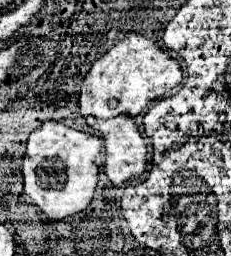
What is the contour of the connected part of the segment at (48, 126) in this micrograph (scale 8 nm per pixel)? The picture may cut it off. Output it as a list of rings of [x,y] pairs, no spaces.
[[[44,121],[28,137],[26,155],[20,171],[24,177],[24,193],[42,209],[52,221],[62,221],[68,215],[84,211],[94,195],[98,183],[98,165],[102,141],[94,135],[76,131],[56,121]]]

